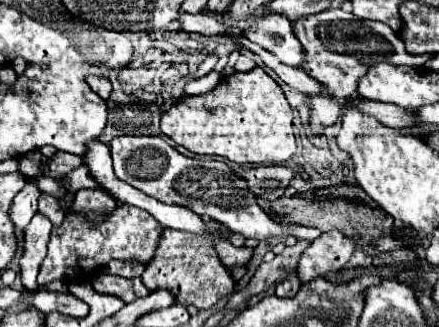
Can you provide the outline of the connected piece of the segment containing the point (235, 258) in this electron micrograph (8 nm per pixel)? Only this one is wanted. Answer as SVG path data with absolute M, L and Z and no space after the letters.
M212 236L212 240L214 240L214 246L216 246L216 250L218 250L218 256L220 256L220 260L222 260L222 264L224 264L226 268L246 264L252 258L252 248L234 248L234 246L230 246L230 242L226 242L226 240L222 240L222 238L214 238L214 236Z

